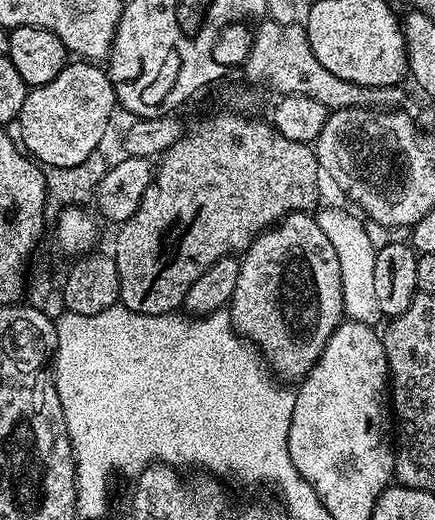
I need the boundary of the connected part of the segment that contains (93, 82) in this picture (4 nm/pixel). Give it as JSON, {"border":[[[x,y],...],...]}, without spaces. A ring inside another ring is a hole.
{"border":[[[87,59],[73,60],[50,83],[29,88],[18,118],[19,140],[41,166],[75,167],[101,148],[106,121],[116,106],[116,92],[107,72]]]}

